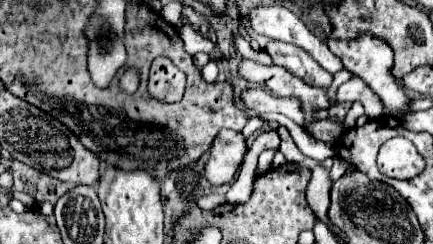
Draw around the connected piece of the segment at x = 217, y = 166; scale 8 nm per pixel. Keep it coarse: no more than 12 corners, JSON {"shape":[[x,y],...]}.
{"shape":[[222,131],[210,147],[204,175],[230,183],[242,165],[246,141]]}

